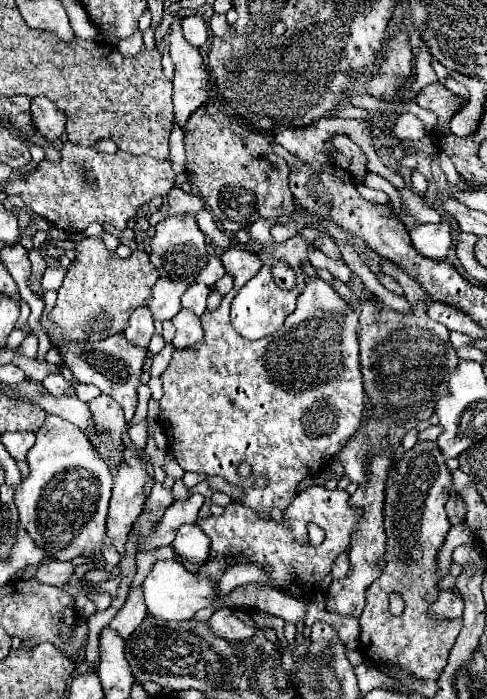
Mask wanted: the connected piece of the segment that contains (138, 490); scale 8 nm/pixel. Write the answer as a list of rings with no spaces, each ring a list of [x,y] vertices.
[[[135,444],[129,446],[125,450],[125,462],[123,462],[123,466],[119,466],[117,476],[115,476],[113,496],[111,496],[111,504],[109,504],[109,516],[107,516],[107,536],[113,540],[113,546],[117,548],[117,552],[121,556],[125,554],[125,542],[127,542],[127,534],[131,530],[131,524],[143,512],[143,504],[145,504],[145,498],[147,498],[145,496],[145,486],[147,486],[149,480],[153,480],[151,458],[145,456],[143,448],[137,448]]]

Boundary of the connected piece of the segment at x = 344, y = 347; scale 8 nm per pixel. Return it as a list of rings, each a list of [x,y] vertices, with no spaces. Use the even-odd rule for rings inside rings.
[[[227,248],[221,254],[221,262],[225,266],[225,270],[233,276],[233,290],[221,300],[219,308],[213,310],[211,314],[203,314],[201,316],[201,324],[205,330],[205,338],[199,346],[195,348],[185,348],[185,350],[175,350],[173,352],[173,360],[169,364],[169,368],[161,374],[163,380],[163,398],[159,400],[161,404],[161,414],[159,414],[159,424],[163,428],[163,432],[169,438],[169,448],[173,450],[179,466],[183,470],[189,472],[203,472],[207,476],[221,476],[225,478],[231,486],[237,486],[243,496],[241,496],[241,504],[249,506],[253,512],[257,512],[261,518],[271,518],[273,510],[287,510],[287,506],[293,502],[293,498],[297,496],[297,486],[301,484],[301,480],[305,480],[307,476],[311,476],[311,470],[325,470],[329,466],[329,462],[339,454],[339,450],[353,438],[353,434],[359,430],[361,420],[363,420],[363,406],[365,406],[365,390],[363,390],[363,380],[361,380],[361,370],[359,370],[359,344],[357,344],[357,324],[359,324],[359,316],[353,310],[353,306],[349,306],[327,282],[323,282],[321,278],[307,278],[307,286],[303,290],[303,294],[297,300],[297,308],[293,314],[289,314],[285,318],[285,324],[271,336],[267,338],[259,338],[259,340],[247,340],[243,336],[239,336],[235,332],[235,328],[231,326],[230,307],[231,300],[235,298],[241,286],[244,286],[261,268],[261,260],[257,258],[257,254],[249,252],[249,250],[241,250],[241,248]],[[239,462],[247,462],[253,468],[251,478],[241,480],[237,476],[237,464]],[[257,478],[265,478],[267,486],[257,488],[255,480]]]

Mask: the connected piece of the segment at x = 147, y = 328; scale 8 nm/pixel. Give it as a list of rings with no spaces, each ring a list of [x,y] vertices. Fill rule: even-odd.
[[[145,306],[135,308],[133,314],[129,316],[127,330],[125,330],[123,334],[127,336],[127,340],[129,340],[131,344],[141,346],[141,348],[147,348],[151,336],[155,334],[155,326],[153,326],[153,316],[151,316],[151,312],[149,312]]]

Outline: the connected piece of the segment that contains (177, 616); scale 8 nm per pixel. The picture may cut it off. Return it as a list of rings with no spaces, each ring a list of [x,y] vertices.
[[[179,560],[155,562],[147,578],[143,580],[141,590],[147,604],[147,614],[163,620],[191,620],[197,610],[207,608],[217,596],[213,584],[207,582],[207,578],[200,579],[196,573],[187,571]]]

